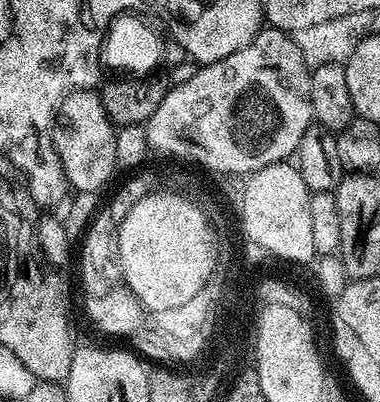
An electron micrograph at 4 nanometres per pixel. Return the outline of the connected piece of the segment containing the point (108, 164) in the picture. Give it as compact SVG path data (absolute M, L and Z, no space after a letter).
M85 88L69 92L62 100L54 118L52 135L54 148L58 151L61 175L75 193L101 193L102 187L119 171L116 158L116 125L104 110L104 102L97 91Z

